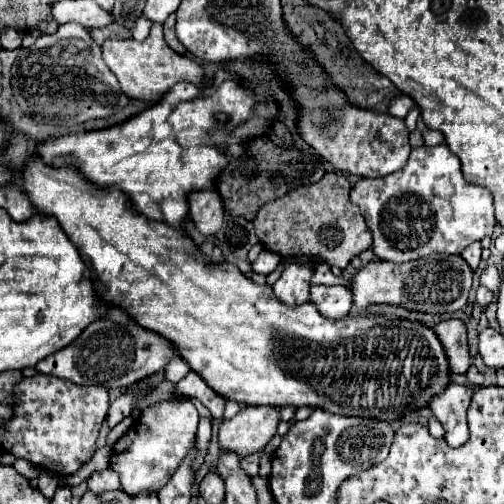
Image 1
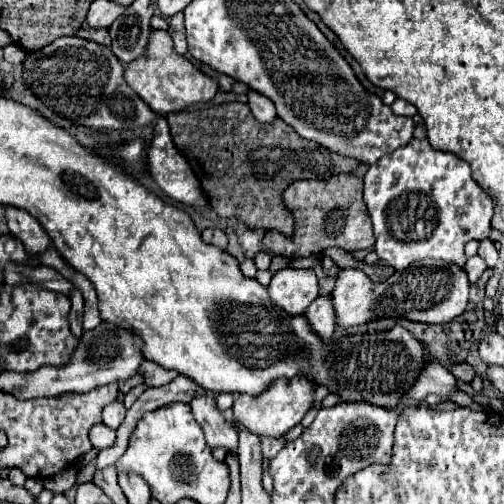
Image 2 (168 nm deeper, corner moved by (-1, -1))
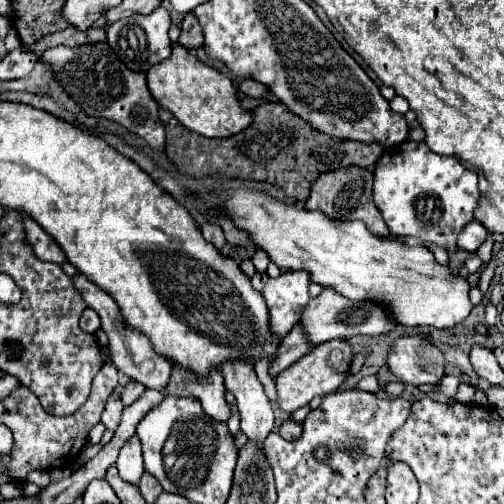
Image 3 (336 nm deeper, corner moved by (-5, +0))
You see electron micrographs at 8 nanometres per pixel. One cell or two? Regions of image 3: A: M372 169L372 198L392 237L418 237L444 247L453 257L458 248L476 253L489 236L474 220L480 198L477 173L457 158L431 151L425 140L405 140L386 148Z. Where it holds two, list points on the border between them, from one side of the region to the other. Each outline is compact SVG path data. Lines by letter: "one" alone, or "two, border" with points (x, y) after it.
A: two, border (473, 220), (458, 233), (458, 247)

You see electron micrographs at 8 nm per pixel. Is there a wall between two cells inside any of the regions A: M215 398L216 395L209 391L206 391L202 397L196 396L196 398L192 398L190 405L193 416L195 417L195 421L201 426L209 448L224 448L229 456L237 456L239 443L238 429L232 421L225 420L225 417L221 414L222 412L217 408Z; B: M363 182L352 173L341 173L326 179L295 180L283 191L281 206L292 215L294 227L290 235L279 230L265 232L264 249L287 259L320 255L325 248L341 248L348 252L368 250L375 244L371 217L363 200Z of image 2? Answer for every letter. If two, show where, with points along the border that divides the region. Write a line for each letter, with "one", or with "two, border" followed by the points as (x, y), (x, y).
A: one
B: one

